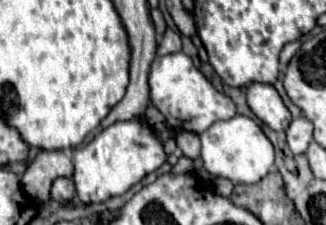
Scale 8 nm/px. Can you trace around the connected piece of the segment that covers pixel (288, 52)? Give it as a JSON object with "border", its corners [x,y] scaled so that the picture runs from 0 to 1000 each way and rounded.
{"border":[[[908,178],[902,187],[883,191],[868,209],[868,227],[859,236],[859,276],[868,284],[883,284],[890,267],[902,253],[902,240],[914,227],[923,204],[923,182]]]}

